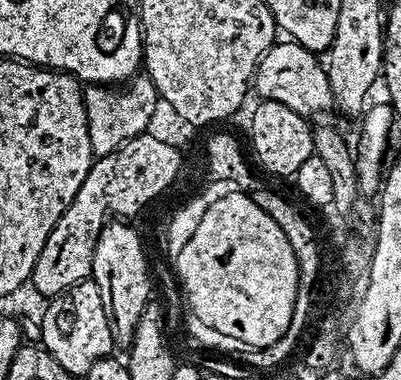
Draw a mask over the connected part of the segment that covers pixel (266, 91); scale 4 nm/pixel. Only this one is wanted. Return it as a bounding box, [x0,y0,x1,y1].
[254,42,333,118]

